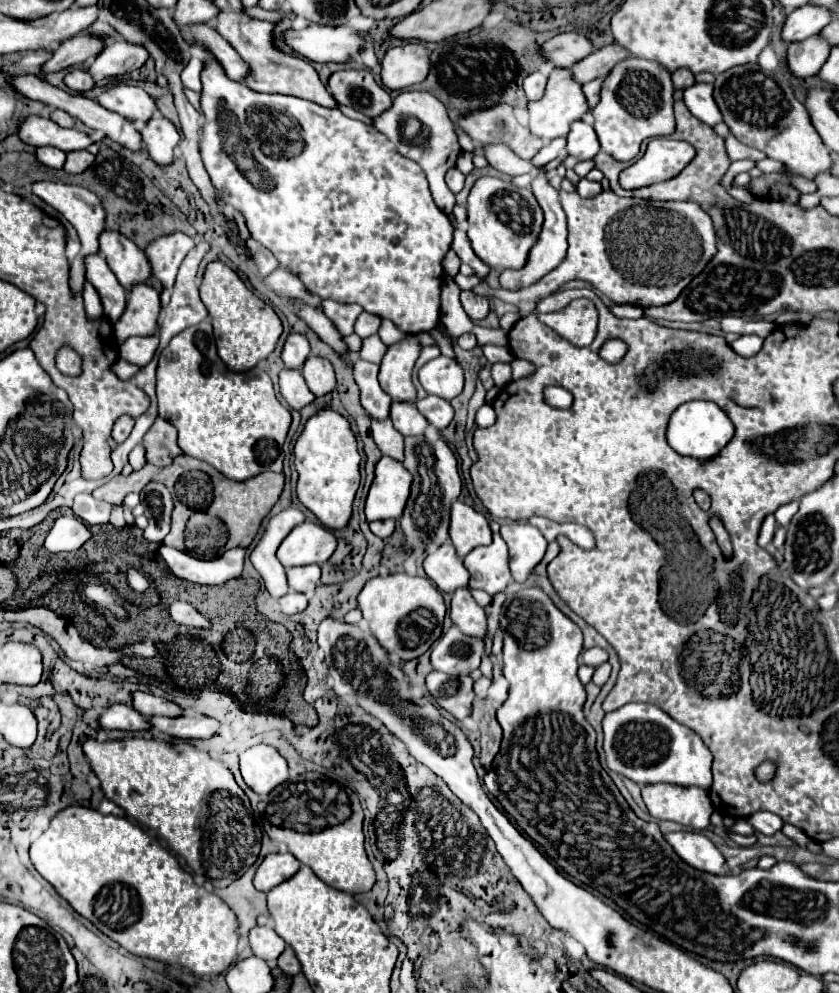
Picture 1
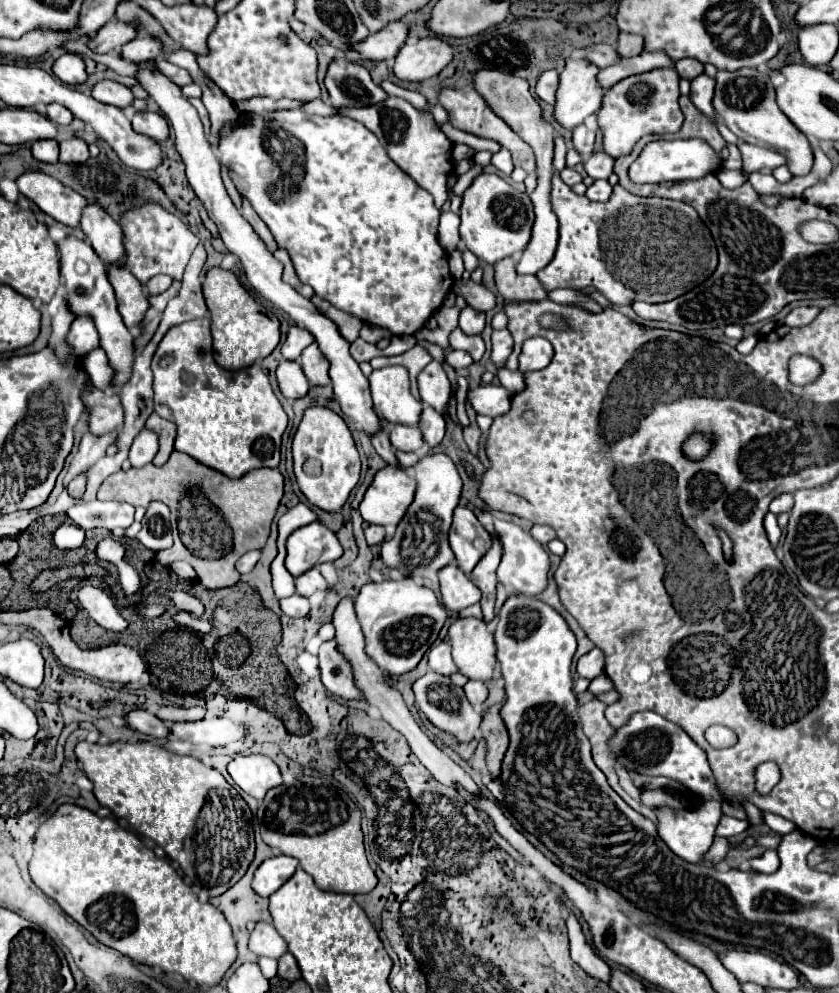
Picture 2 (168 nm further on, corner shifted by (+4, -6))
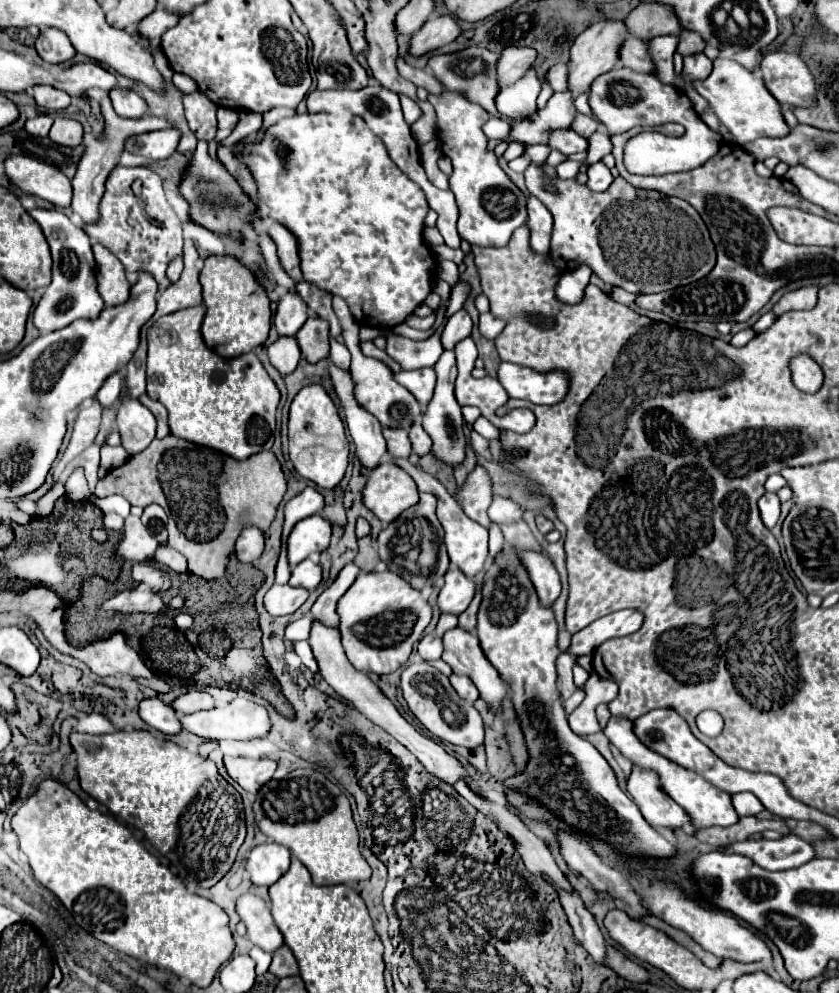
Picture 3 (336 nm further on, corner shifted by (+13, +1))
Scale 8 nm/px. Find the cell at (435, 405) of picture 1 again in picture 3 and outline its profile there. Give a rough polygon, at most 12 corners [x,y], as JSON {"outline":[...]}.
{"outline":[[420,423],[410,427],[408,437],[418,457],[430,451],[432,439]]}

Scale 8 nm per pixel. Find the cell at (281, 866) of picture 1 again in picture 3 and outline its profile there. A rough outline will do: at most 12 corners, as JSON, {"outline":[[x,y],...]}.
{"outline":[[262,843],[246,871],[254,885],[276,883],[290,867],[290,849]]}

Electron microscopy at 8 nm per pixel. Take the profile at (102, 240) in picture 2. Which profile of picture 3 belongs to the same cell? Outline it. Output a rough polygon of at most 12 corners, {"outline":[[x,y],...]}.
{"outline":[[100,101],[104,131],[84,135],[72,211],[84,223],[98,205],[126,139],[172,127],[168,117],[118,117]]}

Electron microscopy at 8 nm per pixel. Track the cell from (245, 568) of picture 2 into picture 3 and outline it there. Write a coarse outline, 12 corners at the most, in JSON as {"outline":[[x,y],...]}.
{"outline":[[244,527],[234,553],[240,563],[264,551],[264,533]]}

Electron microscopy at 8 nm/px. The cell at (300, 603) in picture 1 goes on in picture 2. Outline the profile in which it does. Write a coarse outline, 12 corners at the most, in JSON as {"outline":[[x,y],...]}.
{"outline":[[297,594],[279,600],[283,614],[301,618],[309,612],[307,598]]}

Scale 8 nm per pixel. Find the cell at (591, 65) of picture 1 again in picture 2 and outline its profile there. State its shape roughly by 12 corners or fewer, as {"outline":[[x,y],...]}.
{"outline":[[619,34],[617,52],[621,58],[643,52],[643,38]]}

